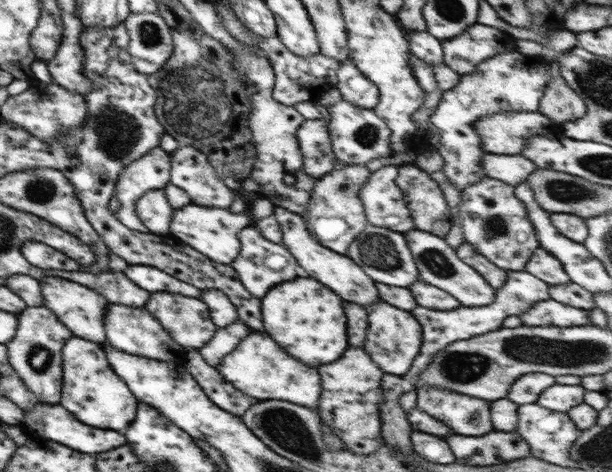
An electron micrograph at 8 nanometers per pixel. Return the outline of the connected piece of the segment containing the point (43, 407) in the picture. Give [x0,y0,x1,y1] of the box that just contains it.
[19,403,126,454]

